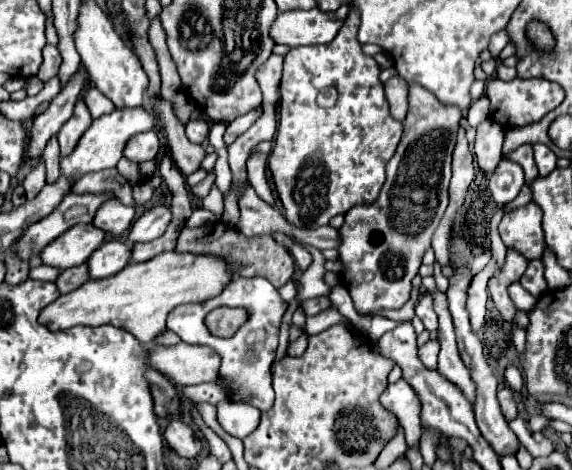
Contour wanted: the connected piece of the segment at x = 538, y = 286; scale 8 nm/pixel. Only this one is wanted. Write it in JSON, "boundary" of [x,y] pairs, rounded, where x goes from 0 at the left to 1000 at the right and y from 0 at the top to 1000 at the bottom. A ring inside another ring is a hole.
{"boundary":[[[948,553],[927,557],[923,574],[909,591],[909,604],[937,634],[944,632],[948,621],[955,621],[958,604],[955,604],[955,591],[951,591],[951,557]]]}

